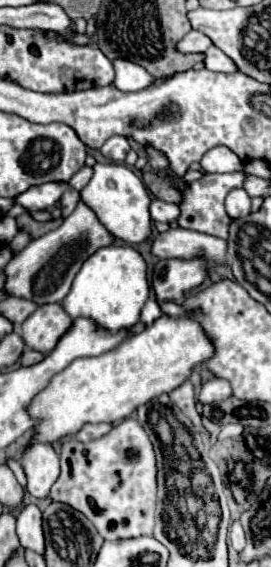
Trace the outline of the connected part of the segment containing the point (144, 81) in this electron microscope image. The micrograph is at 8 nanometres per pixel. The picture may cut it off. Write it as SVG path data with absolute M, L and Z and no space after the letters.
M114 59L112 65L116 71L114 85L120 91L140 91L140 89L146 89L154 81L154 77L144 67L138 67L136 63L128 59Z

